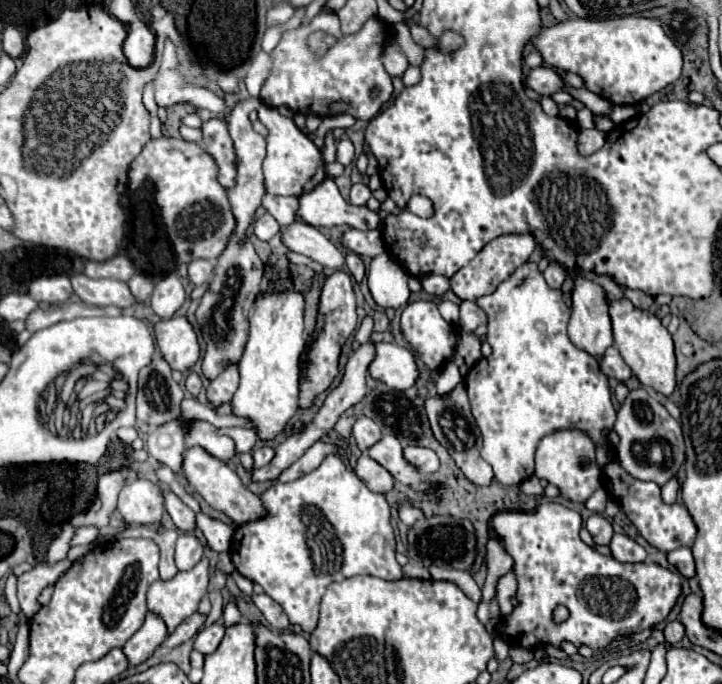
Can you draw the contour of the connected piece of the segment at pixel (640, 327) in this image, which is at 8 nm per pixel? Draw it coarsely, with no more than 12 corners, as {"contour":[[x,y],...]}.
{"contour":[[611,300],[613,338],[643,386],[671,396],[673,338],[649,310]]}

